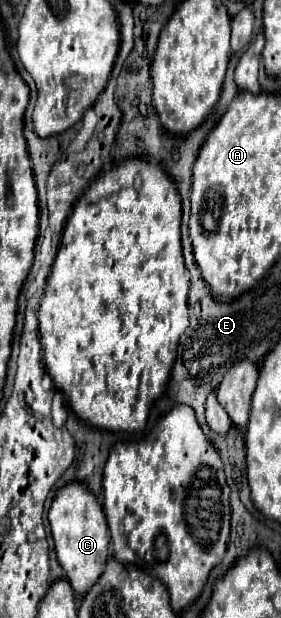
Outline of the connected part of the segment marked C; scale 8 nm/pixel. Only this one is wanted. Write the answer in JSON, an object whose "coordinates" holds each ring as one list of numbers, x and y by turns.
{"coordinates":[[71,481,61,487,49,509,49,523,55,541,55,551,67,579,77,595,85,591,99,579,109,557,109,529,103,515,103,507,97,495,81,481]]}

